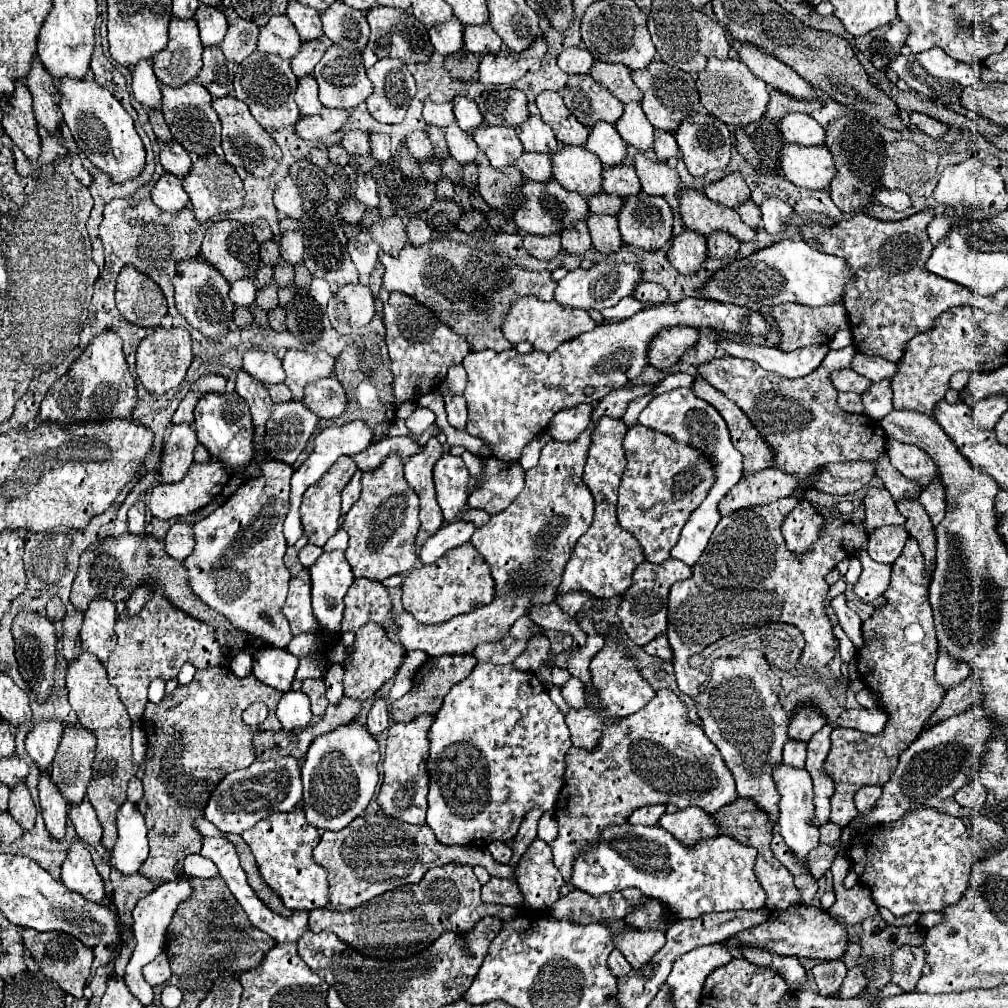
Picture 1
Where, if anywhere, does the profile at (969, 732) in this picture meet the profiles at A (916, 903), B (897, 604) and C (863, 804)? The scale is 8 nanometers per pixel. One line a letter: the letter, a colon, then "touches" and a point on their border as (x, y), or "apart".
A: touches (919, 808)
B: touches (899, 756)
C: touches (874, 803)

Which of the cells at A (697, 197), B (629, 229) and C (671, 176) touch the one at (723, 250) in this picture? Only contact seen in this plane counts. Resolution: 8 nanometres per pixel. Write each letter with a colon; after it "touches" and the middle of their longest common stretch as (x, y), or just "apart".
A: touches (725, 233)
B: apart
C: apart

